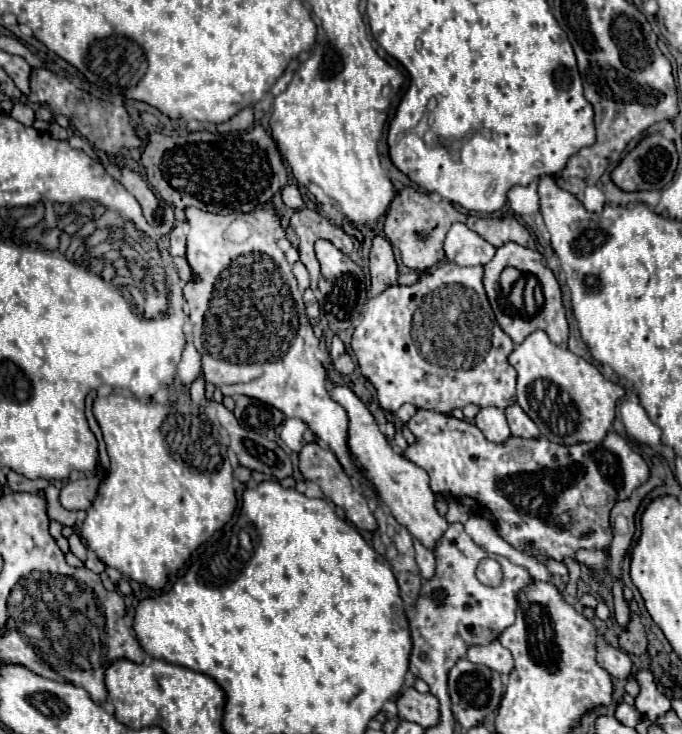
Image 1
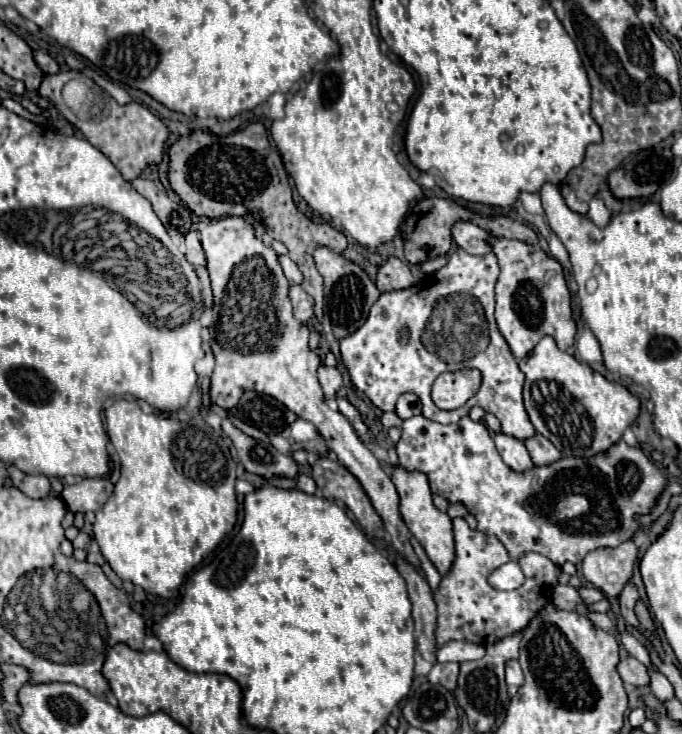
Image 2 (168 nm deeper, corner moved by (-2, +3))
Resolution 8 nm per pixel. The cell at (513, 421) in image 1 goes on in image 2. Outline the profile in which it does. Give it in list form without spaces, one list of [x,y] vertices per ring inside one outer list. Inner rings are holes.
[[[534,434],[532,438],[526,438],[524,440],[528,452],[530,452],[530,458],[534,464],[550,464],[552,460],[558,460],[562,454],[556,450],[556,446],[544,438],[542,434]]]

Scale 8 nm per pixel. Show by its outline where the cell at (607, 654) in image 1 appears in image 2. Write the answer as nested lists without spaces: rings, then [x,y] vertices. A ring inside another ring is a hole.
[[[626,654],[624,658],[620,658],[618,666],[616,666],[620,678],[626,682],[626,684],[632,684],[632,686],[648,686],[650,678],[648,678],[648,672],[646,672],[646,666],[640,664],[634,656]]]

